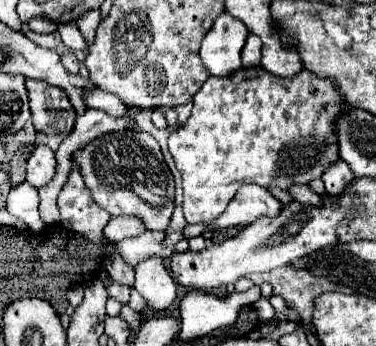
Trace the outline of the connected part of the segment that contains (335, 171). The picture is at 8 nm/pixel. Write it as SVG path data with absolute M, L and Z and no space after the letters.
M336 161L336 165L330 165L324 173L322 173L322 181L326 185L326 191L330 195L338 195L344 191L344 185L354 179L350 167L344 161Z

